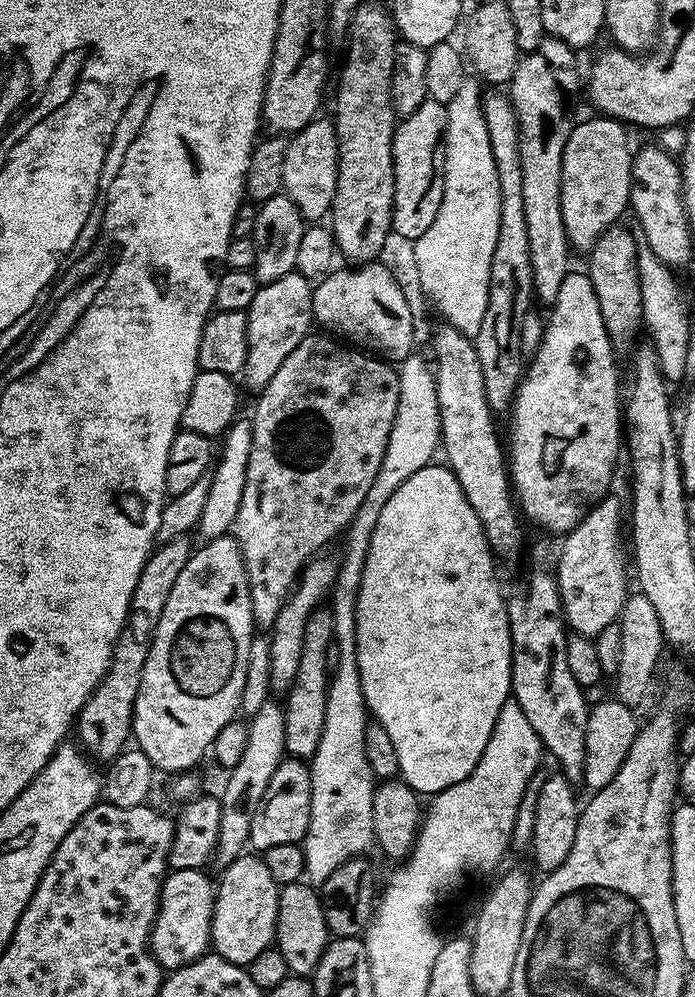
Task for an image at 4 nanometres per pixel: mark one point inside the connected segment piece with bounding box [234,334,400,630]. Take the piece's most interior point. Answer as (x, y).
(321, 426)

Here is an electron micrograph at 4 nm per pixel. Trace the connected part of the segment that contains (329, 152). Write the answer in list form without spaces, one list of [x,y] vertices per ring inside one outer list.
[[[331,119],[311,120],[300,132],[287,141],[285,161],[282,165],[283,195],[289,196],[298,206],[305,221],[320,220],[329,215],[338,186],[338,142],[336,125]]]

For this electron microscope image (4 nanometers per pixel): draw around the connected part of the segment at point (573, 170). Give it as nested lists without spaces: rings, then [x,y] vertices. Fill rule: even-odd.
[[[596,118],[600,120],[584,120],[575,125],[570,134],[570,138],[566,142],[566,150],[562,154],[562,222],[566,226],[566,234],[568,235],[569,245],[573,249],[576,248],[581,254],[587,254],[592,251],[592,247],[596,245],[596,239],[605,232],[607,228],[613,227],[617,223],[616,220],[630,204],[630,197],[632,195],[632,157],[634,155],[633,149],[628,149],[628,136],[625,125],[619,120],[613,120],[611,118]]]

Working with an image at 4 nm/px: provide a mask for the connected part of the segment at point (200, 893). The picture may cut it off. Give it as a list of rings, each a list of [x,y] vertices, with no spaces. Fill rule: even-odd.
[[[199,868],[169,871],[160,887],[160,905],[152,923],[150,947],[161,969],[175,970],[209,955],[212,948],[212,916],[216,912],[214,880]]]

